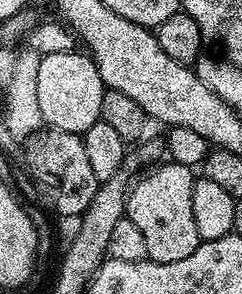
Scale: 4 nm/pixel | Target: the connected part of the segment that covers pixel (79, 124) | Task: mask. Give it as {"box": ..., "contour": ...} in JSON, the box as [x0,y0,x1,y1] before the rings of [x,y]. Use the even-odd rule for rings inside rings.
{"box":[37,48,104,136],"contour":[[[72,48],[65,52],[53,52],[42,55],[37,71],[38,107],[44,123],[50,129],[64,130],[82,136],[95,122],[100,121],[101,100],[104,84],[101,72],[97,72],[97,64],[90,54]]]}

